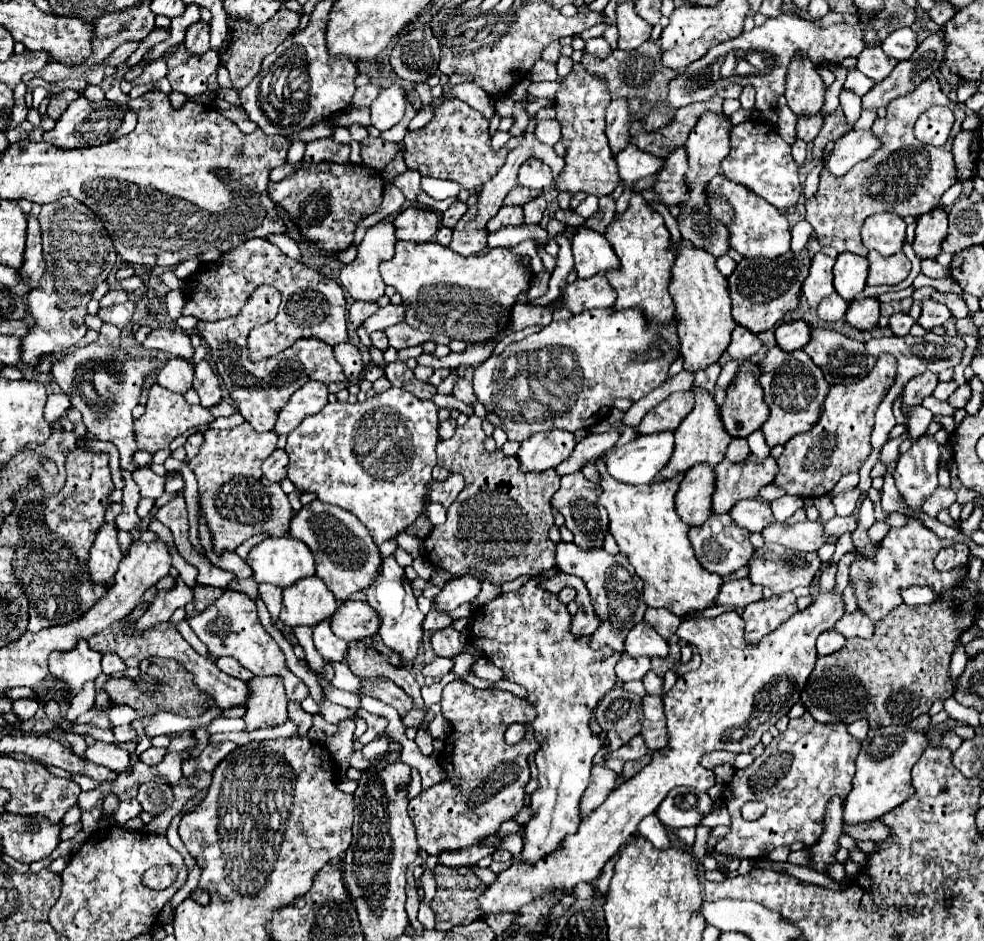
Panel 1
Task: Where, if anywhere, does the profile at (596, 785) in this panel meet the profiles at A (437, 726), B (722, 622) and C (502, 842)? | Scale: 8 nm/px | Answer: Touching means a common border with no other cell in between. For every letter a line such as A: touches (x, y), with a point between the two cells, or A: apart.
A: apart
B: touches (600, 804)
C: apart

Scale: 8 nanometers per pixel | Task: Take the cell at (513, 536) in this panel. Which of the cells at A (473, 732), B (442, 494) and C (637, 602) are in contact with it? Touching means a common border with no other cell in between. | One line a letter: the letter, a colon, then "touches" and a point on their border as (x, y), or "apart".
A: apart
B: touches (461, 489)
C: touches (555, 555)

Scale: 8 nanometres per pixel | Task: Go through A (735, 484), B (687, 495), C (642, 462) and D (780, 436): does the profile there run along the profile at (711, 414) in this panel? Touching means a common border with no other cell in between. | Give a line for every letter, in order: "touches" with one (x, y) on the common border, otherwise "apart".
A: touches (718, 462)
B: touches (698, 465)
C: touches (669, 458)
D: apart

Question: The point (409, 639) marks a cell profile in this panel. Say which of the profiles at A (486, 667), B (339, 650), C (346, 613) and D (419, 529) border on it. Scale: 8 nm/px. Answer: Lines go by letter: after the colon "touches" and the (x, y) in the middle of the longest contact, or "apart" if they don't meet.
A: apart
B: apart
C: touches (377, 614)
D: apart

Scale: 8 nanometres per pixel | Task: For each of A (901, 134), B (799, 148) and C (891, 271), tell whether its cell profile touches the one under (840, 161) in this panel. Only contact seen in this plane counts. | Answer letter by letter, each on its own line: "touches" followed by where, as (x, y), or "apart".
A: touches (860, 160)
B: apart
C: apart

